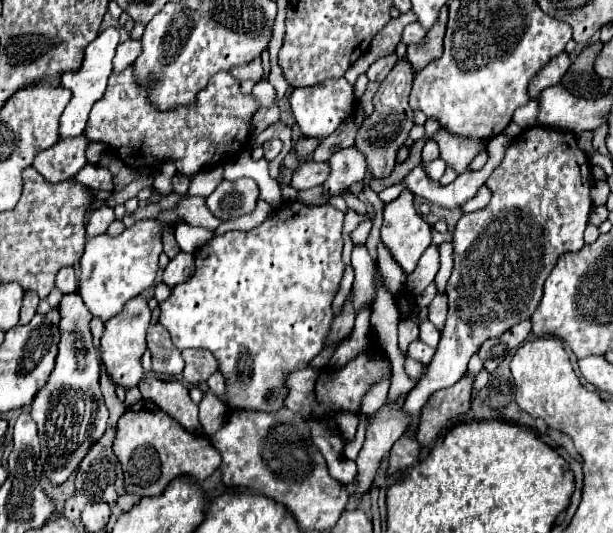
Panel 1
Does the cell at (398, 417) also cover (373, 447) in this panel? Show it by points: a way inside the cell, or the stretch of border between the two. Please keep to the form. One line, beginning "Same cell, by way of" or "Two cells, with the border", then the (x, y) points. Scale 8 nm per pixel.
Same cell, by way of (385, 433)

